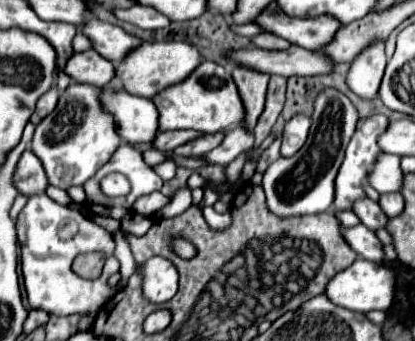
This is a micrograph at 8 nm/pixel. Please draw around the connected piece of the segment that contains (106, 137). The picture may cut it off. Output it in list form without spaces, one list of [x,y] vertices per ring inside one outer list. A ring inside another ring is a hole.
[[[69,85],[59,97],[59,103],[51,115],[47,115],[35,129],[31,149],[45,165],[49,183],[59,189],[71,185],[83,185],[91,179],[105,161],[121,145],[121,137],[115,131],[113,117],[109,117],[99,103],[101,89],[93,85]]]

